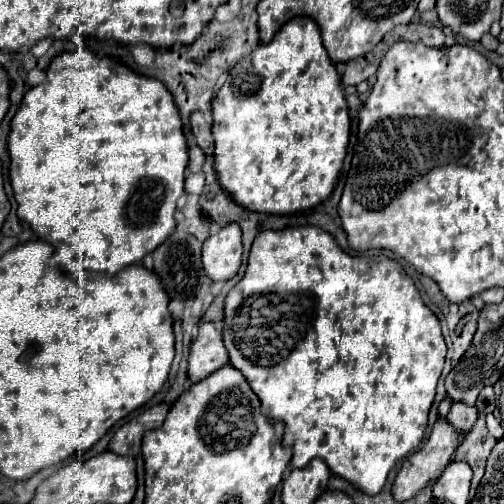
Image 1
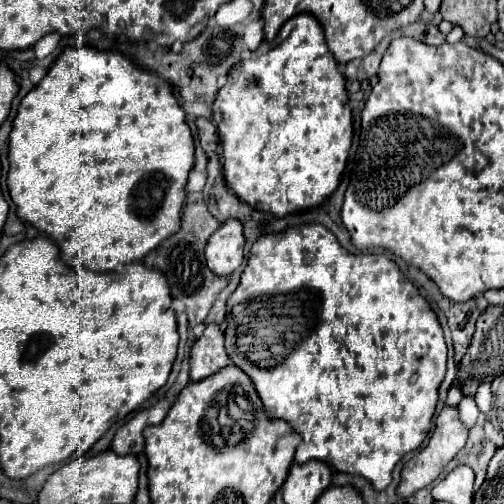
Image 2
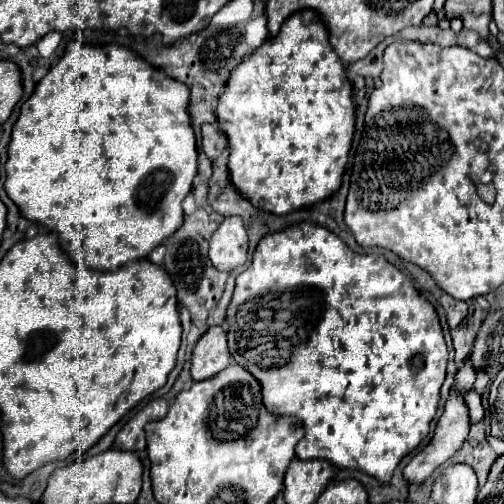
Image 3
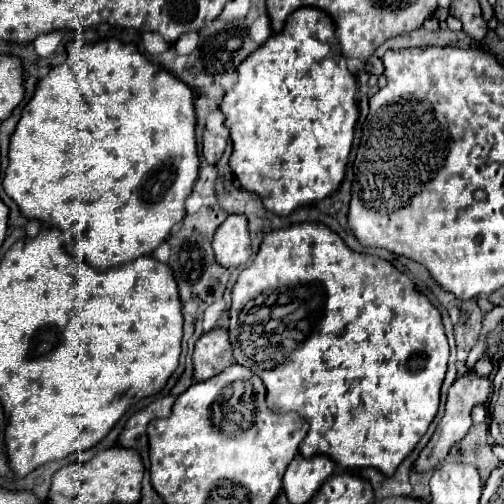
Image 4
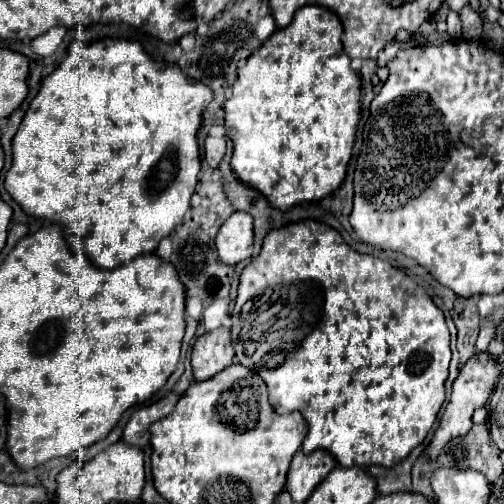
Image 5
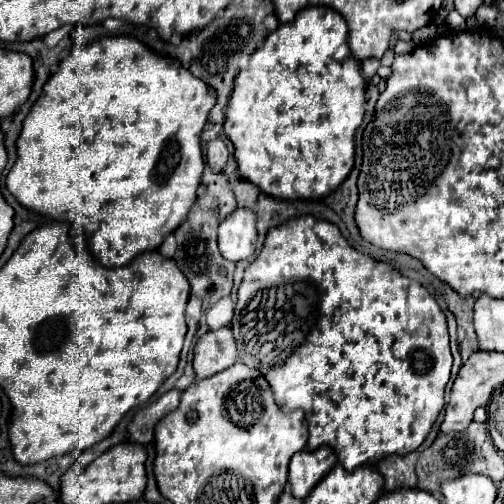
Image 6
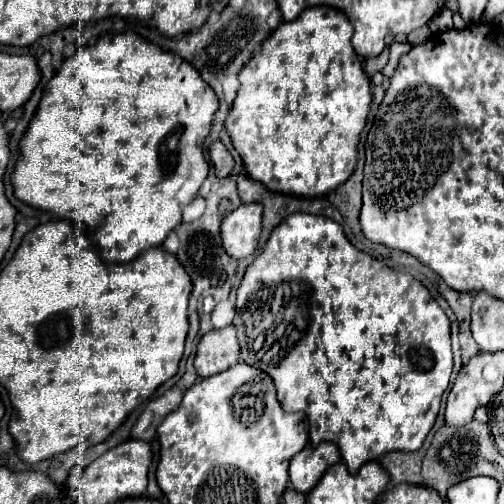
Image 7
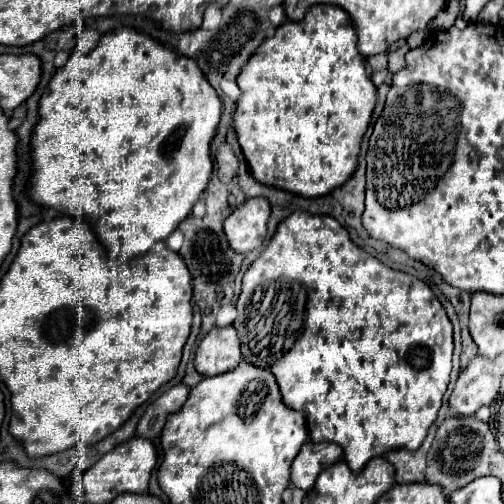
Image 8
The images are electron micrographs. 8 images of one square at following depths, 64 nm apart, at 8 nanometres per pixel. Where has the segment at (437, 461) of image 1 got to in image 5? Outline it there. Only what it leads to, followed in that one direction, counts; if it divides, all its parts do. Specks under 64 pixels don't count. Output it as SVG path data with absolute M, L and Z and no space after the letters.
M480 354L480 356L472 356L464 368L460 370L458 378L454 380L452 384L452 394L450 394L450 400L444 408L444 414L442 414L442 428L438 426L432 442L426 446L424 450L424 456L428 456L428 460L436 460L442 452L442 448L452 440L452 438L458 438L458 436L464 436L470 428L472 428L472 412L480 406L484 406L496 386L496 380L500 380L500 366L498 366L498 360L488 360L488 354Z

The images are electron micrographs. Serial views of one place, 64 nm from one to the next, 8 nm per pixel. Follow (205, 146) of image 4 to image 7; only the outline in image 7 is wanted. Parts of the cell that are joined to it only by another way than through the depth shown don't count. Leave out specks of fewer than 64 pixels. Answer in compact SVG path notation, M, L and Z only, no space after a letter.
M216 140L210 144L210 160L212 160L212 166L216 170L216 176L220 178L226 178L232 174L232 168L234 168L234 158L230 156L230 152L226 150L226 146Z

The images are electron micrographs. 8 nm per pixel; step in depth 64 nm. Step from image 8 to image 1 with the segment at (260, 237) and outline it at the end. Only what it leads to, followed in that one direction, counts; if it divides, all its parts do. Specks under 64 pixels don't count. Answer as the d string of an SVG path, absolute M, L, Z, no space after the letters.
M238 224L224 226L202 246L202 266L210 280L230 280L242 264L242 232Z

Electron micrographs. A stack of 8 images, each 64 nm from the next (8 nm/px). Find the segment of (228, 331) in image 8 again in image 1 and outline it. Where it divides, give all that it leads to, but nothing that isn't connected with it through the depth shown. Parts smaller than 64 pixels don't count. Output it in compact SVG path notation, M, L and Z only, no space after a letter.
M212 322L198 326L198 336L192 340L188 356L188 378L192 384L204 380L218 368L228 364L228 354L222 344L222 332Z

